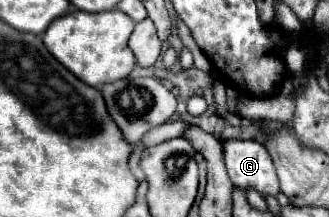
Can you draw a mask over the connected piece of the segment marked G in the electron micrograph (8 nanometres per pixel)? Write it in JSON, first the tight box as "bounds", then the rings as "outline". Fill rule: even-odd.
{"bounds":[222,139,280,195],"outline":[[[222,139],[222,155],[228,177],[234,185],[242,189],[254,187],[262,195],[276,195],[280,191],[274,163],[266,147],[262,147],[260,143]]]}

